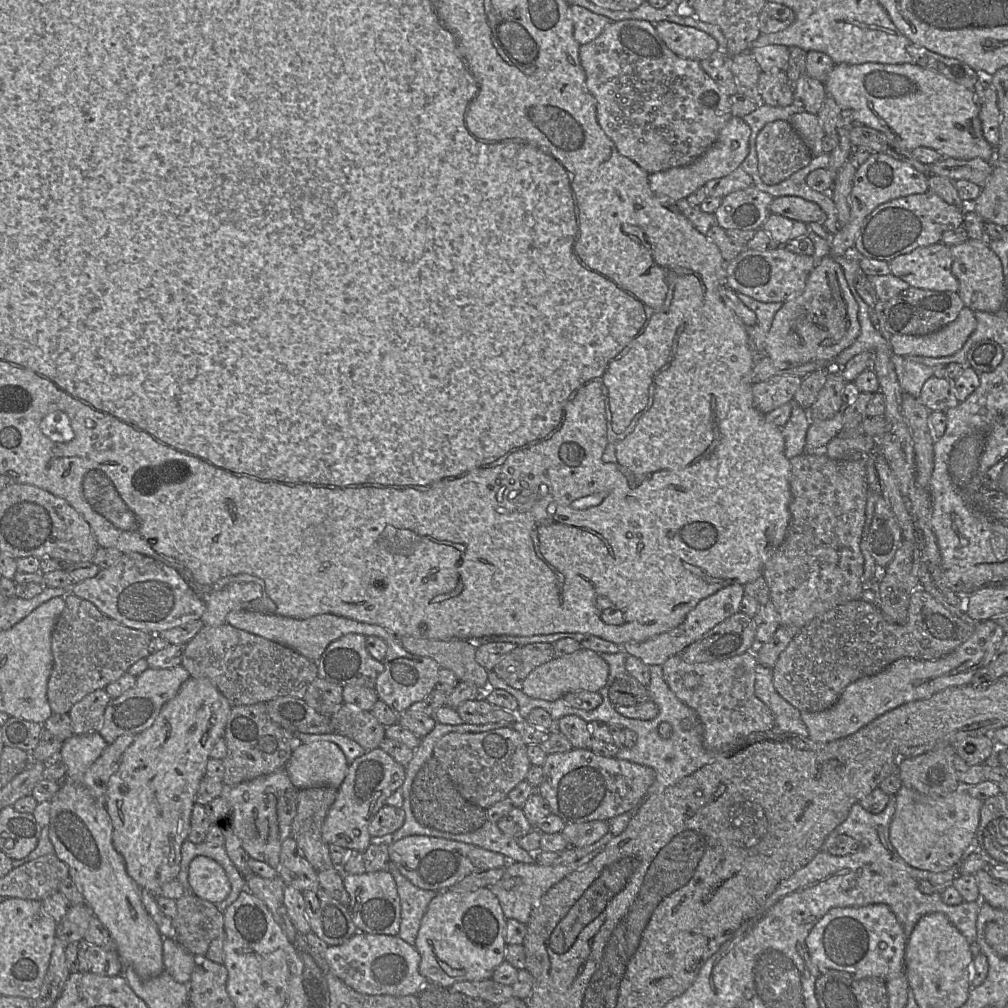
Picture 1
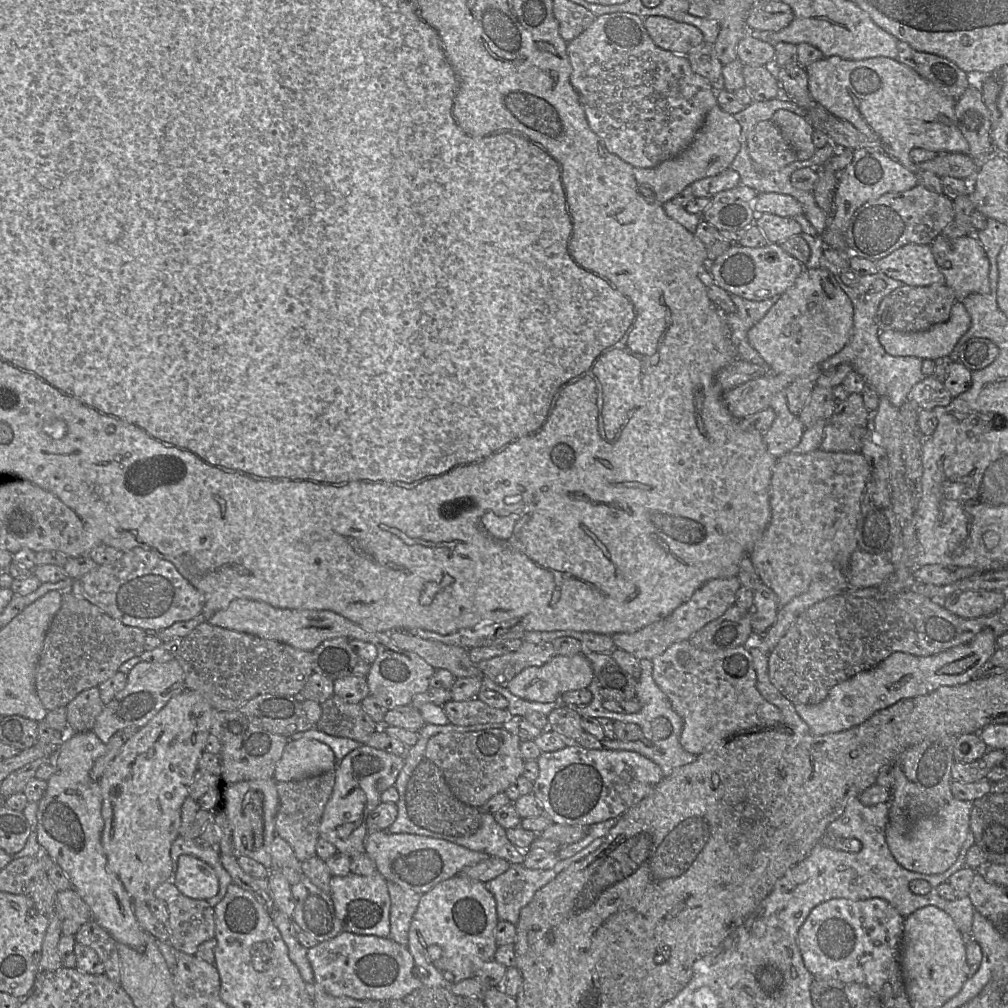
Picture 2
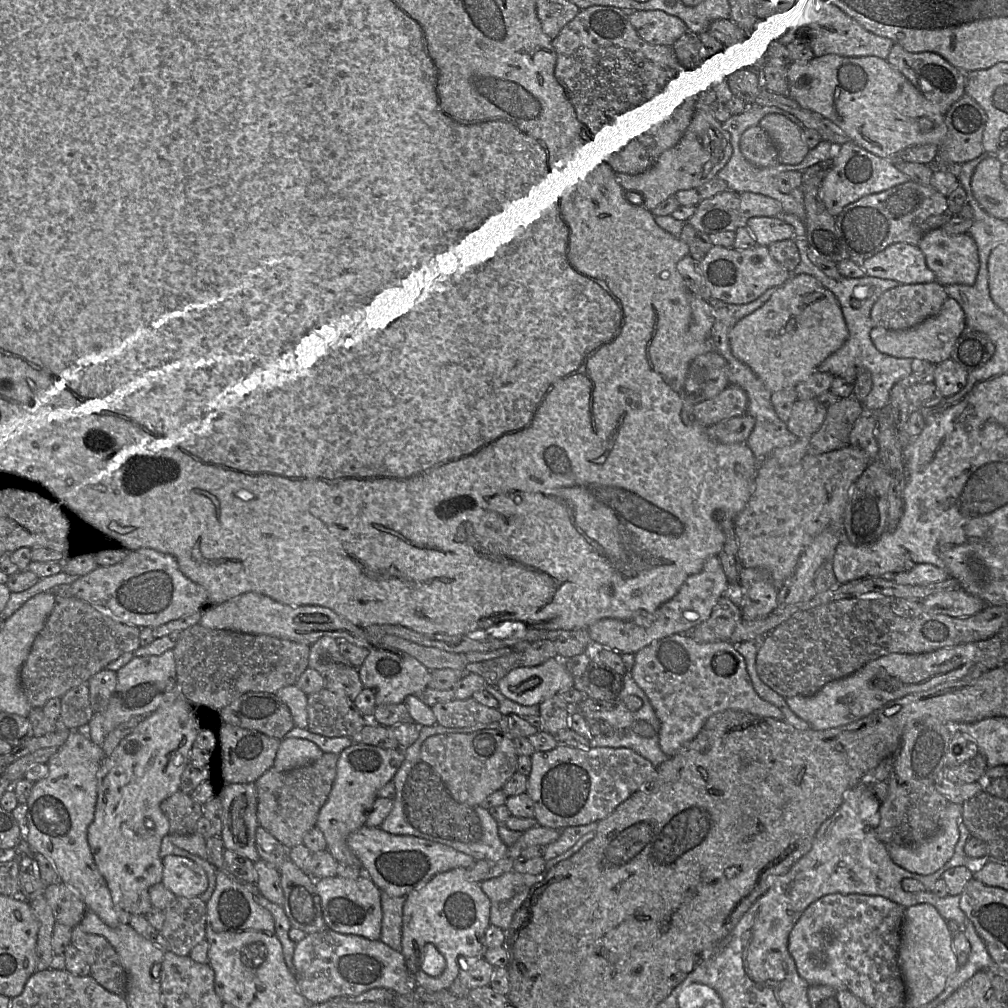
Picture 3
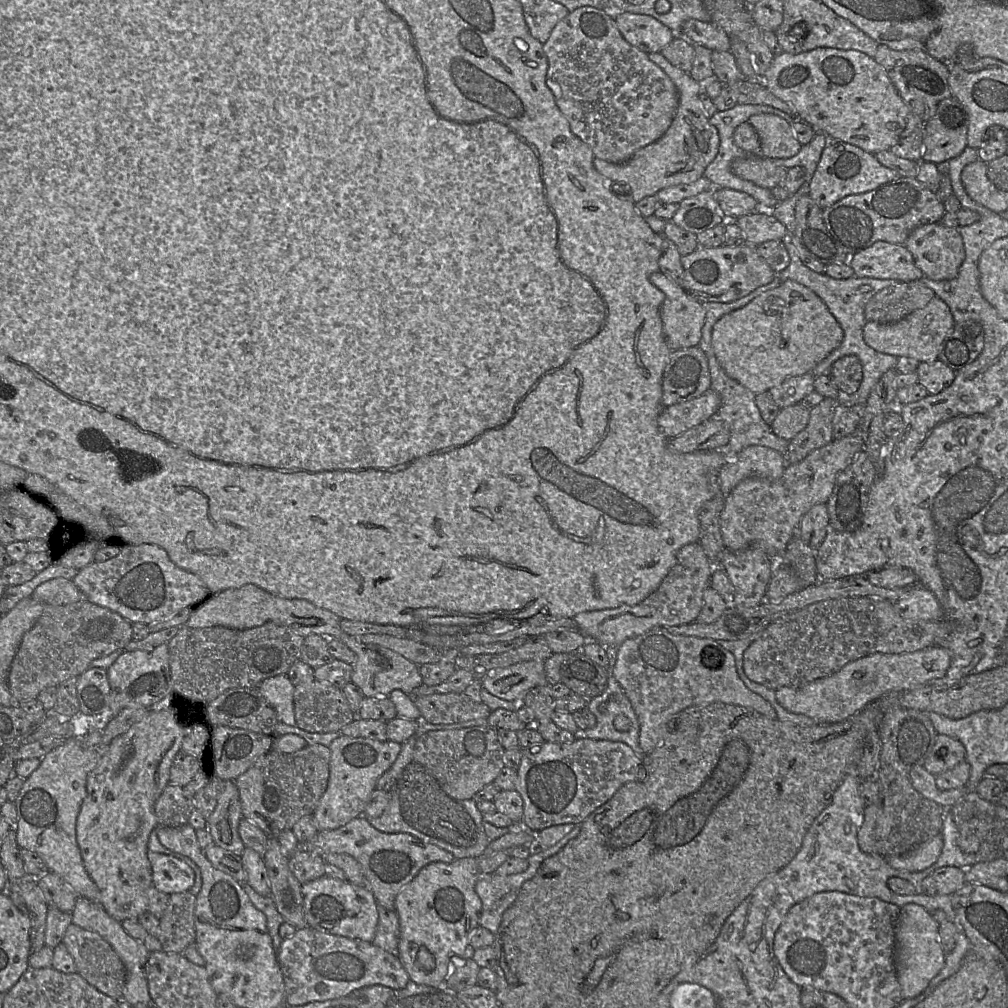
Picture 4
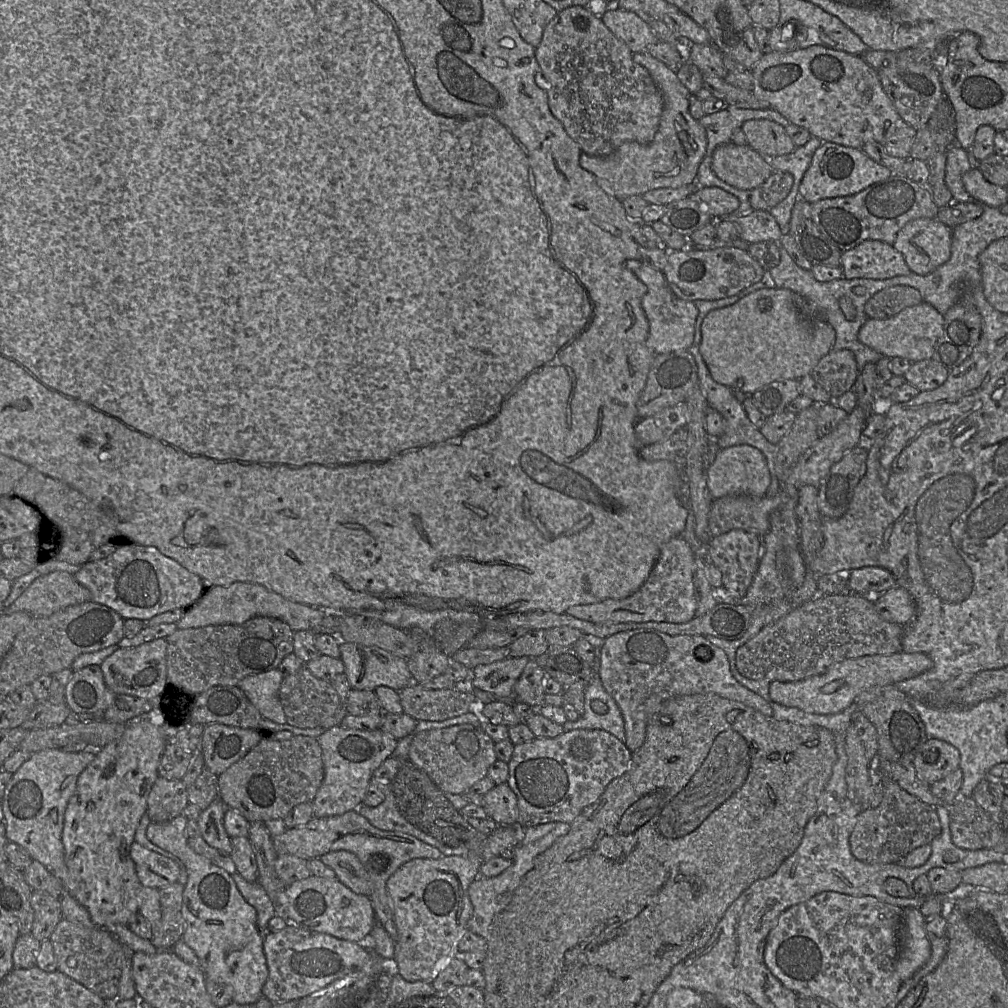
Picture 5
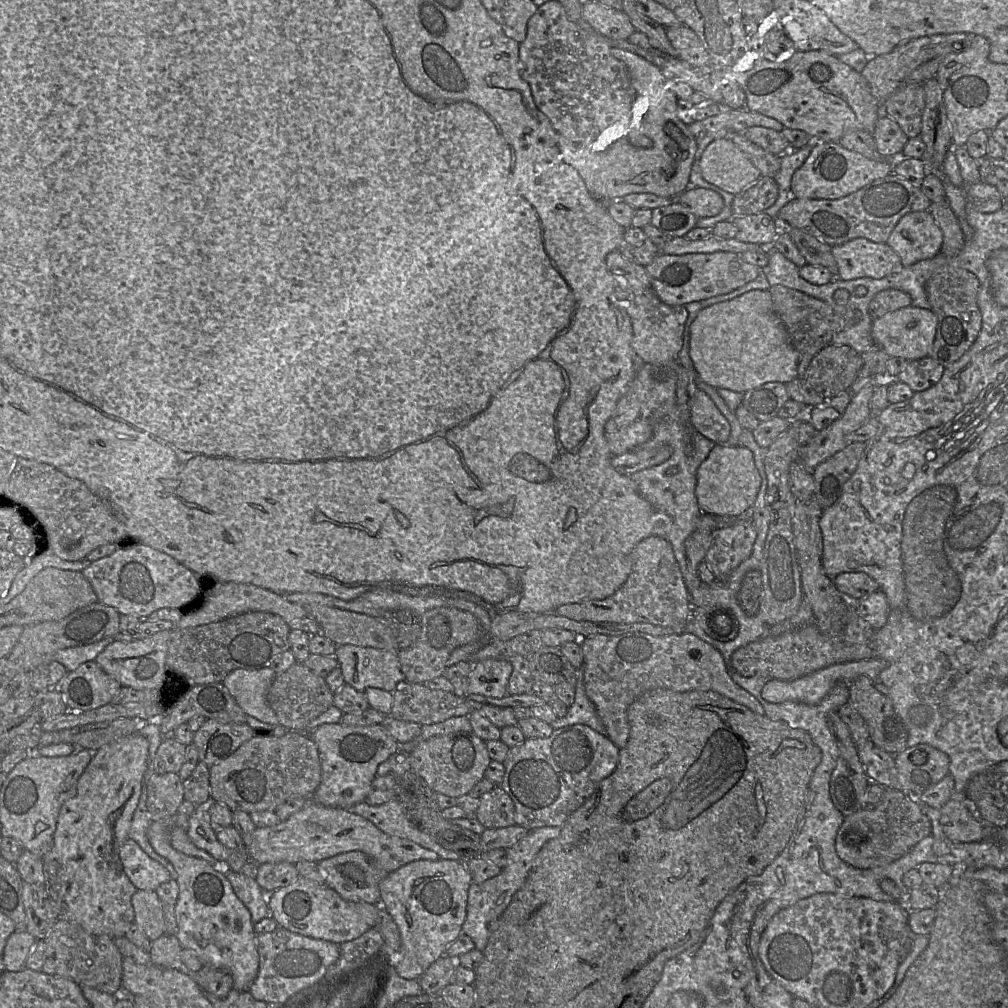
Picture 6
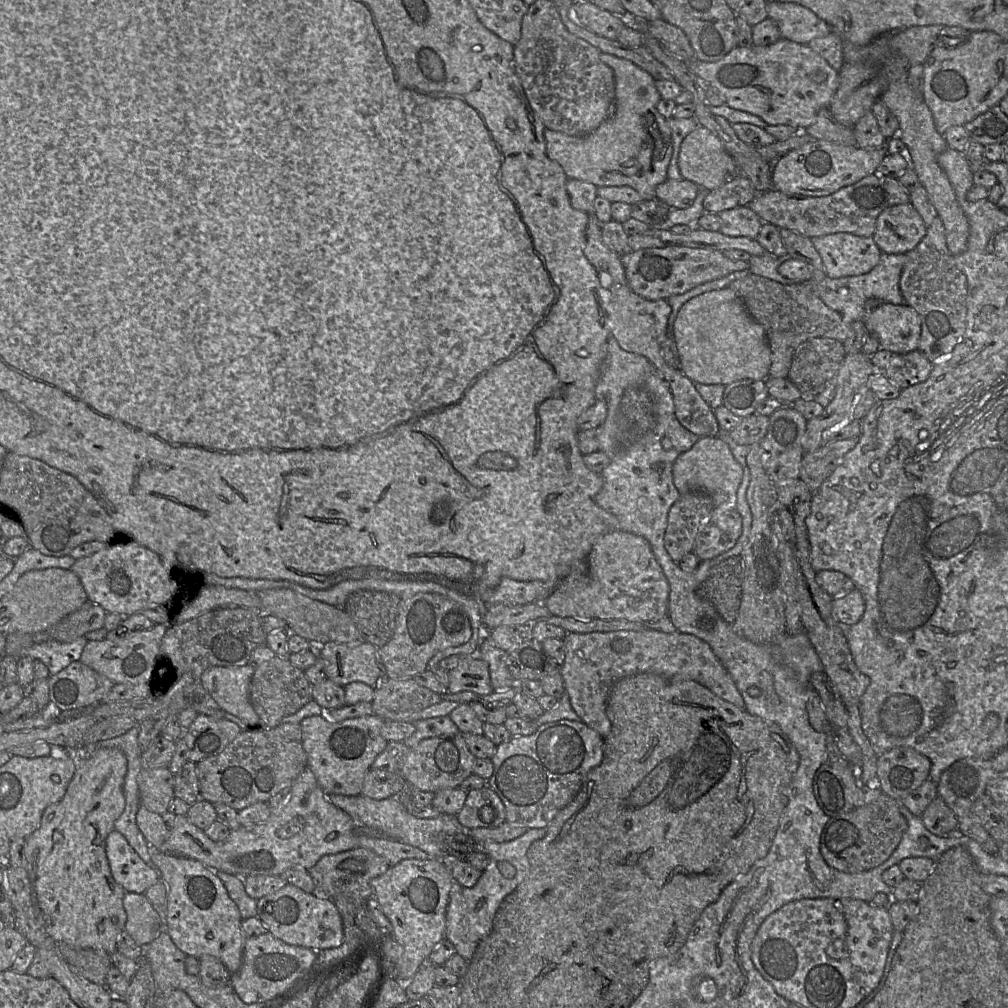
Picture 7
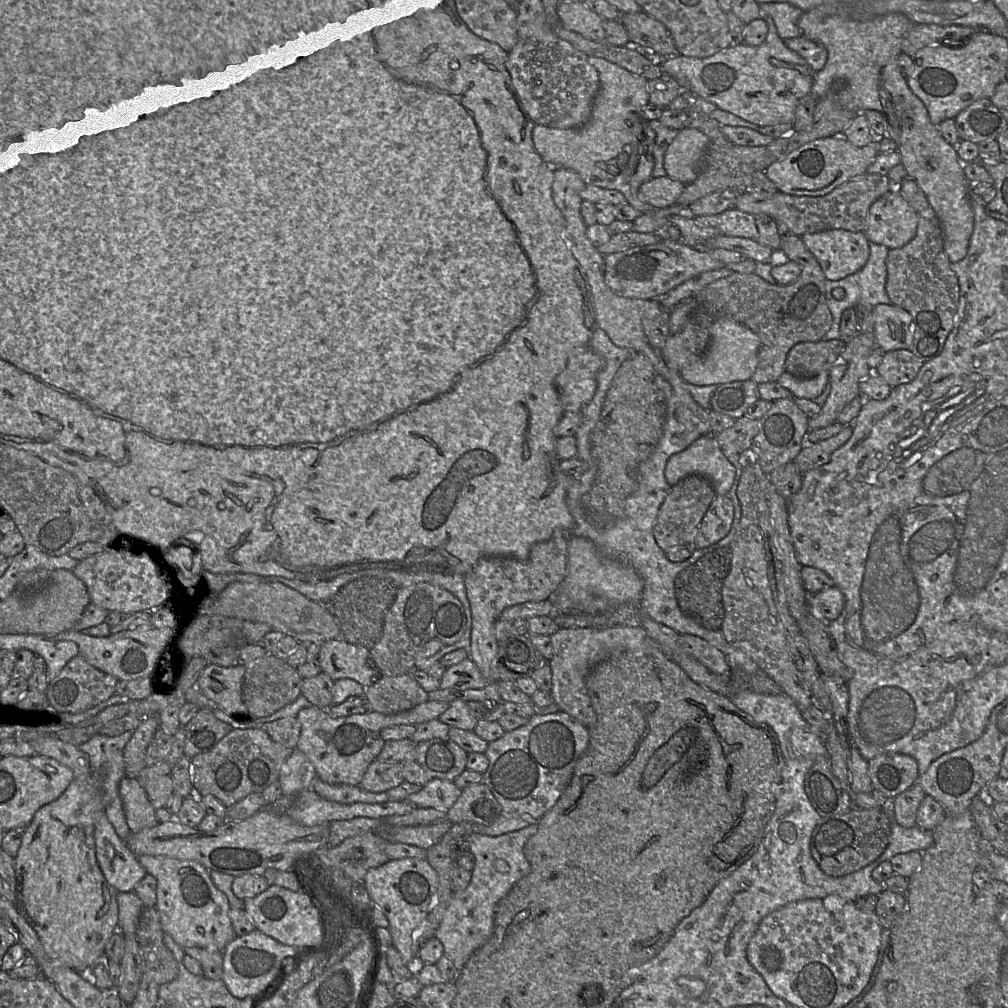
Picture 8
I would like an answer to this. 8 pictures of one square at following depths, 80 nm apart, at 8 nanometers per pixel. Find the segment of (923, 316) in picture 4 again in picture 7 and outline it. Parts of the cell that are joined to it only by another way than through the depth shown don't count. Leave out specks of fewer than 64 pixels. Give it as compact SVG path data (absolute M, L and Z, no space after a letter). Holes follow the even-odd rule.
M884 303L868 313L866 324L876 336L881 350L895 354L918 350L921 321L911 307Z

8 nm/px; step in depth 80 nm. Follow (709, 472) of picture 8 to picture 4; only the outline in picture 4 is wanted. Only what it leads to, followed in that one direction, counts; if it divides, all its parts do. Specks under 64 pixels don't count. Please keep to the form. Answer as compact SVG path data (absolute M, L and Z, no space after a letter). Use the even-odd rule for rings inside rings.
M748 446L721 469L721 493L728 495L741 481L750 477L777 480L787 466L785 454L763 446Z

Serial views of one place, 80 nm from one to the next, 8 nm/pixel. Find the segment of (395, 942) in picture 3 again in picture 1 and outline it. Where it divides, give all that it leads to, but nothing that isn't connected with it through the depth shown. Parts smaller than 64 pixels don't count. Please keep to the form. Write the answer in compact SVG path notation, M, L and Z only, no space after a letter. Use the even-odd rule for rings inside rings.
M393 863L388 867L388 871L395 880L401 904L401 923L398 937L414 946L422 917L437 892L424 890L413 885Z

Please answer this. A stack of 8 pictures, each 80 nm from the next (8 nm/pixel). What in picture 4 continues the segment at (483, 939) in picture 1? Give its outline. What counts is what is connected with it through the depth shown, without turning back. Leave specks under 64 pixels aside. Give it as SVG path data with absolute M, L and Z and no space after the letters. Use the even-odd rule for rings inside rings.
M480 859L430 863L397 894L394 905L399 918L397 957L412 982L440 990L452 969L452 962L462 956L471 959L468 935L479 927L482 907L474 889L479 879Z

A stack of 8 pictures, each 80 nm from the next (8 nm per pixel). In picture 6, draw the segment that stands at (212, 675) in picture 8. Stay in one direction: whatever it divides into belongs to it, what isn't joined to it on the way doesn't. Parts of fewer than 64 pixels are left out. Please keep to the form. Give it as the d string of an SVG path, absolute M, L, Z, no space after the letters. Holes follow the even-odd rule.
M271 667L257 670L237 669L229 673L222 684L248 716L278 725L278 718L267 702L267 692L275 676L276 672Z

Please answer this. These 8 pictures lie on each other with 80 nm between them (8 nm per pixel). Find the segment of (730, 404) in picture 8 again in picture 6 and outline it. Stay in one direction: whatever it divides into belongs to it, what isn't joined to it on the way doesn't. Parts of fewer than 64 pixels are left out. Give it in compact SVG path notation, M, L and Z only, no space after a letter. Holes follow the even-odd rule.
M769 382L744 392L741 406L763 421L777 415L789 399L786 383Z

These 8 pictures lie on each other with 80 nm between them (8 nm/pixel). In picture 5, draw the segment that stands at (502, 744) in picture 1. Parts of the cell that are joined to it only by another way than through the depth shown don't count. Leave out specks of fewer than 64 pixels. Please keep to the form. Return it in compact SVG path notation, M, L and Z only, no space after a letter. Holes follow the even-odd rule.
M468 724L419 733L410 746L408 759L424 770L443 793L452 795L470 792L497 761L495 742L480 727Z

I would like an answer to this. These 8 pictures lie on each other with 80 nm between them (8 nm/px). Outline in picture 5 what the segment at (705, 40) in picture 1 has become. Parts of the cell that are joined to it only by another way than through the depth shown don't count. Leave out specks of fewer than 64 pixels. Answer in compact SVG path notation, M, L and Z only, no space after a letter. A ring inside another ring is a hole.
M623 9L608 10L601 15L601 19L611 32L628 46L633 54L647 52L651 45L659 42L649 24L635 12Z

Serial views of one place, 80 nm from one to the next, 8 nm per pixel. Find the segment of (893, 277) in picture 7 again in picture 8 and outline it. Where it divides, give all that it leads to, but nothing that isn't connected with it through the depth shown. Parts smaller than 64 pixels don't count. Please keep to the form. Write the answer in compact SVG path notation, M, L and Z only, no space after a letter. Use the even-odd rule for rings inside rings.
M873 242L869 243L869 247L869 259L863 268L861 268L856 273L846 276L840 280L832 281L826 279L825 281L826 304L832 314L833 323L831 325L830 330L823 337L823 340L841 339L840 321L841 316L846 309L854 306L875 307L878 304L891 303L889 296L886 292L886 260L890 249ZM836 288L841 288L844 290L844 297L842 297L841 299L835 298L832 294L833 290Z

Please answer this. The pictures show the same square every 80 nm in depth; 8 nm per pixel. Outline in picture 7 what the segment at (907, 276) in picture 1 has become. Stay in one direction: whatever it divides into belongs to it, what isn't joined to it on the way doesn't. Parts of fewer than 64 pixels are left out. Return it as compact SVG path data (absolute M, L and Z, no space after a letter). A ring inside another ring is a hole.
M835 233L811 238L829 278L858 276L871 271L883 253L872 237Z

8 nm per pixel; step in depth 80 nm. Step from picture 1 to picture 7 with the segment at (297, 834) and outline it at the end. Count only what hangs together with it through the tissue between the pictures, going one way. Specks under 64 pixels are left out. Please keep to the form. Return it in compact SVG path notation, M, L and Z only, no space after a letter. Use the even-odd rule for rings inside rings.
M272 729L243 730L219 754L196 763L200 798L211 803L222 803L237 811L257 802L267 801L283 789L290 788L295 779L308 767L307 755L301 742L287 741Z

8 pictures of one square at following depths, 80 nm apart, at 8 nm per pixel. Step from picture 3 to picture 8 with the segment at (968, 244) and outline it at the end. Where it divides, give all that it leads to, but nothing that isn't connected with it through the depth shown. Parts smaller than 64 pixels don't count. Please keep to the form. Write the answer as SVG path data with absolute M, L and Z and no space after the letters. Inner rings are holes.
M894 186L871 205L863 233L870 242L895 249L910 242L917 227L915 210Z

